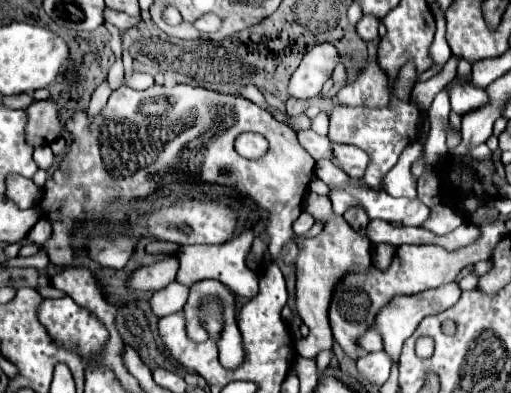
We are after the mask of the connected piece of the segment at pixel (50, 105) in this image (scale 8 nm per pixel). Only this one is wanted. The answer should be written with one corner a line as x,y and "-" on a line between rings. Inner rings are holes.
53,100
33,102
27,110
27,142
31,146
45,146
63,138
65,126
59,120
59,106

